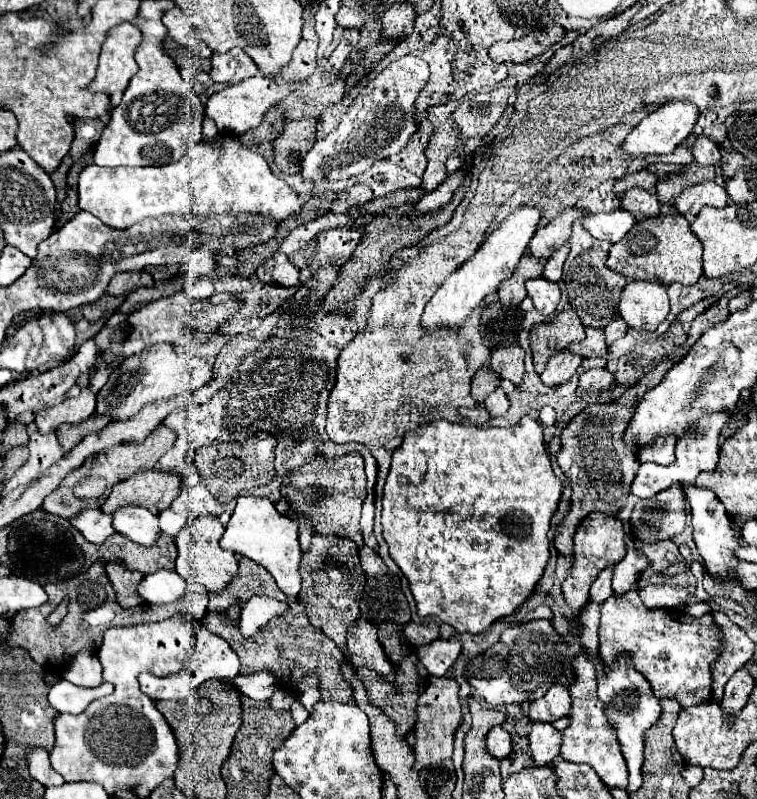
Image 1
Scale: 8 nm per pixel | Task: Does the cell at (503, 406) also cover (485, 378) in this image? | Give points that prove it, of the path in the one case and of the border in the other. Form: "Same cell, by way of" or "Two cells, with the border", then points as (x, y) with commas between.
Two cells, with the border (483, 406), (485, 400), (487, 400), (487, 398), (489, 397), (489, 394), (494, 393), (494, 391), (500, 387)

